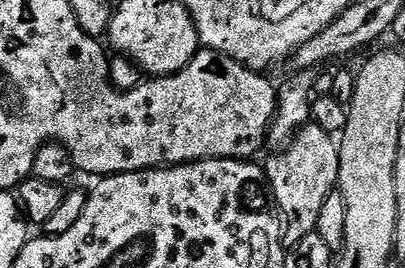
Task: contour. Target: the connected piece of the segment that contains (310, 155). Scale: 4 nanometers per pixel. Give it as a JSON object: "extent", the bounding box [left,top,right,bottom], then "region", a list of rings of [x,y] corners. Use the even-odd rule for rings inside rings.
{"extent":[263,121,341,248],"region":[[[310,121],[278,151],[281,151],[278,155],[264,160],[263,166],[281,216],[283,242],[286,248],[291,248],[298,241],[303,241],[303,237],[316,231],[319,213],[339,183],[341,148],[334,136]]]}

